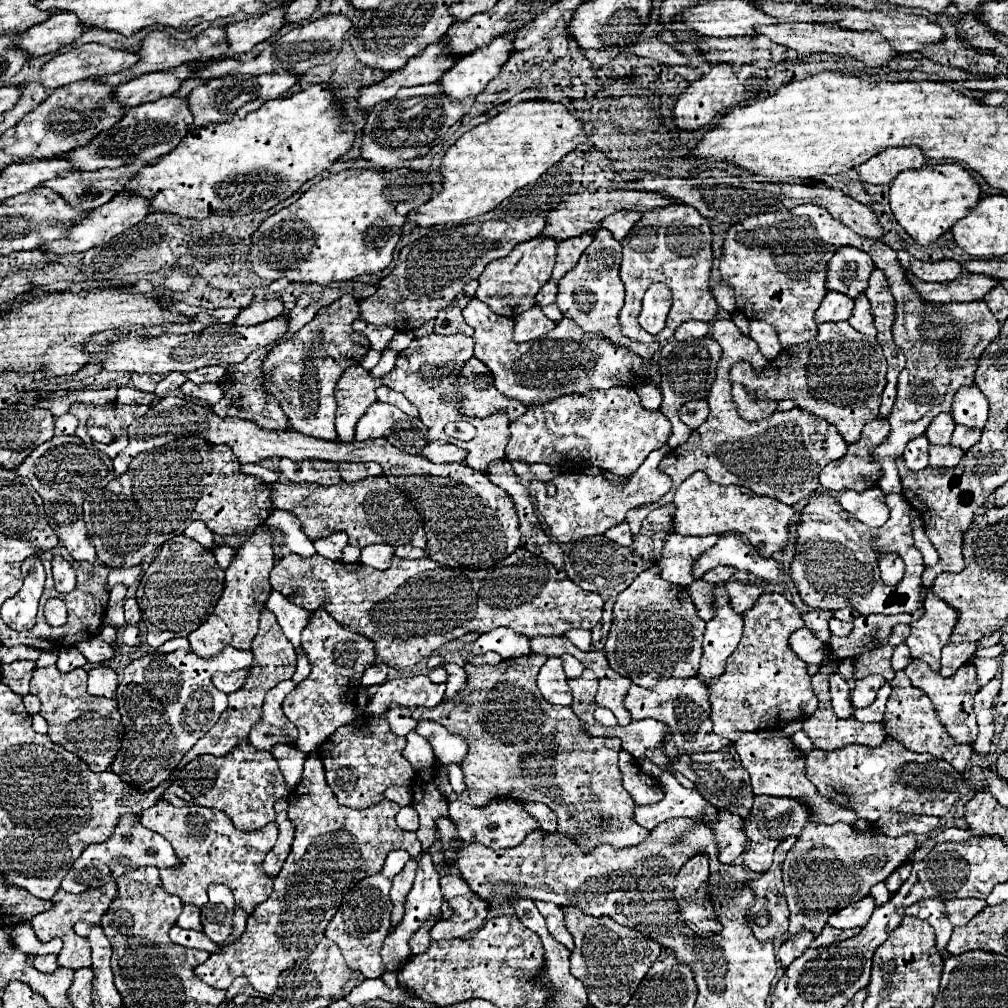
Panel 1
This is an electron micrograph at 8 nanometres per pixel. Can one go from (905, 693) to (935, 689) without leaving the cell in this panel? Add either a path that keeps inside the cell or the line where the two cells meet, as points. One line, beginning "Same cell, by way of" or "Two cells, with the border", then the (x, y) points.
Two cells, with the border (906, 671), (911, 684), (927, 694), (929, 700), (933, 703), (938, 719), (941, 721), (941, 724), (945, 725), (946, 731), (954, 741)

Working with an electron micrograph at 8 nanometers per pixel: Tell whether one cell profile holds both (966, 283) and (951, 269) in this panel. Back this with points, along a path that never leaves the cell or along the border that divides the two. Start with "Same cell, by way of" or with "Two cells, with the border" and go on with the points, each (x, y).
Two cells, with the border (905, 271), (912, 272), (915, 276), (918, 276), (918, 279), (925, 282), (955, 280), (964, 271)

